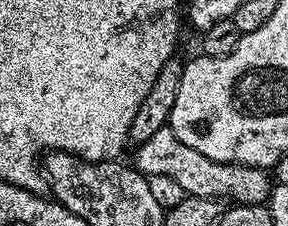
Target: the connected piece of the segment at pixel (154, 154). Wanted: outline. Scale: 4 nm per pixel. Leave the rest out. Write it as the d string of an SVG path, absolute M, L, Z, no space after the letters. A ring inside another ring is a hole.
M169 127L158 132L144 144L137 146L138 172L145 173L147 178L167 177L180 183L183 194L191 197L220 197L234 203L244 205L261 205L269 198L272 188L272 177L266 169L255 169L253 165L225 165L219 161L200 155L200 151L192 151L192 147L184 147L180 139Z

